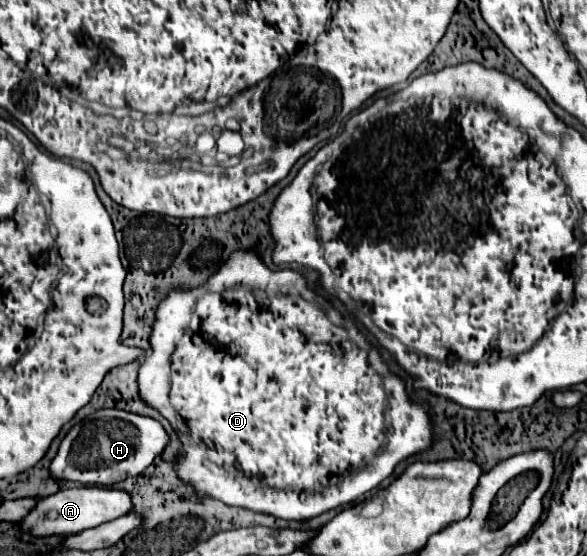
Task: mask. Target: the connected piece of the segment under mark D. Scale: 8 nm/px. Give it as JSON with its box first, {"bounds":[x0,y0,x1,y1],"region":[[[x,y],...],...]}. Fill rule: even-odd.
{"bounds":[138,250,432,520],"region":[[[238,250],[238,252],[234,252],[234,254],[230,256],[230,260],[228,260],[220,270],[218,270],[218,274],[214,274],[214,276],[208,280],[208,284],[206,284],[204,288],[198,288],[198,290],[186,290],[186,292],[180,292],[180,290],[176,290],[176,288],[174,288],[174,290],[166,296],[166,300],[160,304],[160,308],[158,308],[158,318],[156,318],[156,322],[154,322],[154,332],[152,332],[152,336],[150,336],[152,350],[150,350],[150,354],[144,358],[144,362],[142,362],[142,366],[140,366],[140,372],[138,372],[138,378],[140,378],[140,396],[146,400],[146,404],[150,404],[150,406],[154,406],[156,410],[160,410],[160,412],[162,412],[162,414],[164,414],[164,416],[174,424],[174,426],[177,427],[177,425],[180,424],[180,430],[178,430],[178,432],[184,432],[184,428],[186,428],[186,432],[188,432],[194,440],[196,440],[196,438],[200,438],[204,444],[214,444],[214,448],[216,448],[216,452],[218,452],[218,454],[208,456],[208,450],[204,450],[204,446],[200,446],[200,442],[192,442],[192,438],[188,438],[188,434],[182,434],[184,450],[182,450],[182,458],[176,462],[176,472],[178,472],[178,476],[180,476],[180,478],[184,478],[184,482],[190,482],[190,484],[196,488],[196,492],[198,492],[198,494],[202,494],[202,496],[210,496],[210,498],[216,498],[216,500],[222,500],[222,502],[226,502],[226,504],[230,504],[230,506],[244,506],[244,508],[250,508],[250,510],[254,510],[254,512],[258,512],[258,510],[260,510],[260,512],[266,512],[266,514],[272,514],[272,516],[278,516],[278,518],[284,518],[284,520],[314,518],[314,516],[318,516],[318,514],[322,514],[322,512],[326,512],[326,510],[330,510],[330,508],[336,508],[336,506],[340,506],[340,504],[346,504],[346,502],[356,500],[356,498],[360,498],[362,494],[370,492],[370,490],[372,490],[372,488],[376,488],[384,478],[388,478],[388,476],[392,474],[394,466],[396,466],[400,460],[404,460],[404,458],[412,456],[414,452],[422,452],[422,450],[426,450],[426,448],[432,444],[432,426],[430,426],[428,408],[426,408],[424,404],[412,404],[412,402],[406,398],[405,380],[391,373],[386,368],[387,366],[382,362],[378,352],[371,348],[368,356],[368,352],[366,352],[364,348],[360,348],[360,346],[354,342],[358,337],[364,338],[364,336],[358,331],[356,322],[354,322],[352,318],[344,318],[342,314],[339,313],[339,310],[334,307],[333,312],[328,310],[328,316],[326,316],[326,312],[324,312],[322,308],[316,308],[316,306],[314,306],[314,304],[321,307],[324,306],[326,309],[327,305],[327,301],[318,296],[315,290],[316,289],[311,289],[306,286],[306,280],[304,280],[302,276],[298,276],[296,272],[292,272],[292,270],[270,272],[254,252],[242,252],[242,250]]]}

